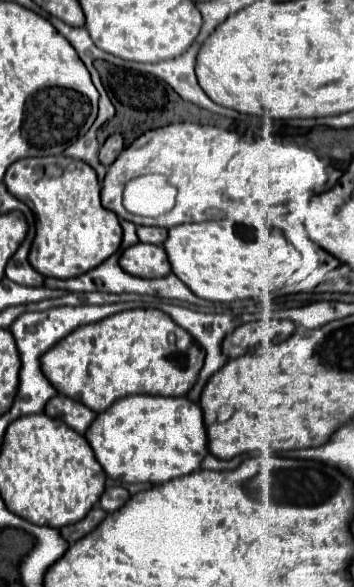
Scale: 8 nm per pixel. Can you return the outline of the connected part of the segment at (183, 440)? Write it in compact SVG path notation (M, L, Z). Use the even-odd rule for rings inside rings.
M126 396L114 402L106 412L100 412L86 432L86 438L106 470L106 474L120 482L150 482L164 484L168 480L188 476L202 468L202 460L210 454L202 408L188 398L162 396Z

